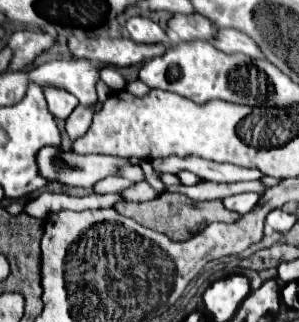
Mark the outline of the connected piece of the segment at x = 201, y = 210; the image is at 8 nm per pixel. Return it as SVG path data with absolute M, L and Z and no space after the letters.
M165 192L163 196L151 200L151 202L123 202L117 204L115 210L119 210L123 216L133 218L135 222L139 222L145 228L157 230L161 234L167 234L171 240L185 240L187 236L197 234L199 230L203 230L207 224L211 222L235 222L237 218L241 218L241 214L237 212L229 212L221 200L213 200L213 202L193 202L191 198L187 198L185 194L177 194L177 192Z

